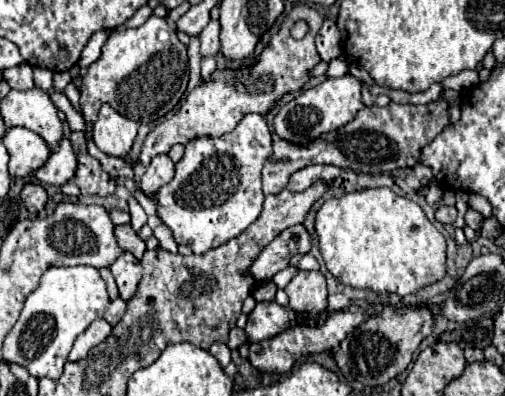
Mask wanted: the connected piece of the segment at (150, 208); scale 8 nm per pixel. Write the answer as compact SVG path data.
M136 192L134 196L136 196L136 200L140 202L140 206L144 208L144 212L146 212L148 216L158 216L158 210L156 210L156 200L146 198L142 192Z

